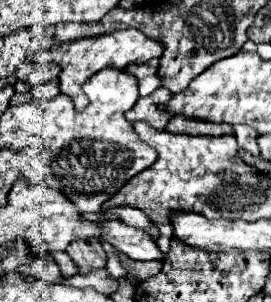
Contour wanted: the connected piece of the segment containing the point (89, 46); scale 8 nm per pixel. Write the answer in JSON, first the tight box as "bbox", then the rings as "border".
{"bbox":[52,29,162,109],"border":[[[126,29],[126,31],[114,31],[114,33],[108,33],[102,37],[94,37],[94,39],[80,39],[74,43],[64,43],[64,45],[54,47],[52,53],[54,53],[54,63],[60,67],[60,77],[58,77],[60,93],[70,95],[76,109],[84,109],[86,95],[82,93],[80,87],[86,79],[90,79],[94,73],[98,73],[106,67],[124,69],[132,63],[146,63],[150,59],[158,59],[162,55],[162,45],[148,39],[138,29]]]}

